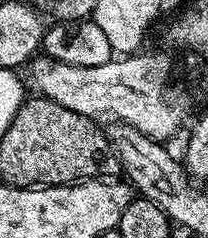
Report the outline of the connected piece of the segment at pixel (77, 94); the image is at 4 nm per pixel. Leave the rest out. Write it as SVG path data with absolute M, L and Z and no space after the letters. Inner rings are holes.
M139 51L133 55L122 55L117 59L112 59L108 63L100 63L96 67L76 67L75 65L69 65L68 63L60 63L54 61L52 58L45 55L38 55L29 62L28 70L30 69L30 81L28 77L28 85L30 85L35 94L40 97L47 97L52 99L56 103L60 103L60 107L68 107L68 111L76 111L80 115L91 119L103 119L102 117L110 117L106 119L113 119L114 121L123 121L128 123L132 127L136 127L136 131L140 131L145 137L150 137L153 141L161 141L163 143L169 142L169 137L174 137L178 132L183 129L184 126L191 120L190 117L190 105L186 102L186 97L180 90L174 86L174 65L170 62L170 57L166 53L146 53L147 51Z

